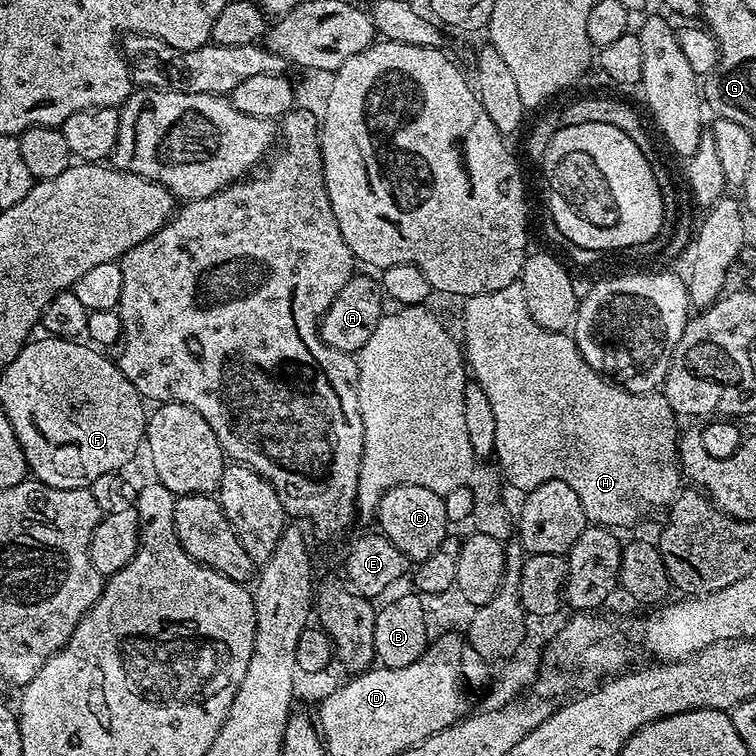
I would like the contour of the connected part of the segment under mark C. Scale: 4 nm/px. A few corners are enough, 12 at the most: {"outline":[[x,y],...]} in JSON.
{"outline":[[394,486],[374,520],[412,562],[450,534],[444,497]]}

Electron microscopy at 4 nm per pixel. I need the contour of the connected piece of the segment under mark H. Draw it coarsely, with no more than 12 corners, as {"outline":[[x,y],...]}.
{"outline":[[519,282],[463,304],[498,468],[609,530],[682,488],[663,394],[593,370]]}

